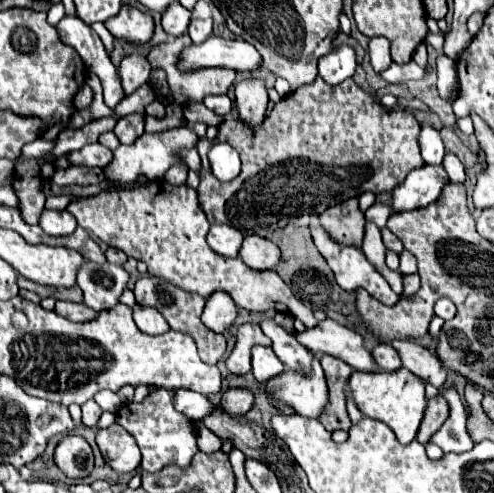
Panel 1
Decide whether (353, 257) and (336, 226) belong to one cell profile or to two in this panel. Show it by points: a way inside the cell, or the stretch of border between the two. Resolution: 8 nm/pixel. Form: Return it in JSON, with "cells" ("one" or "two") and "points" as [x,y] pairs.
{"cells":"two","points":[[317,223],[323,226],[323,228],[325,228],[325,230],[327,230],[327,232],[337,242],[362,247]]}

